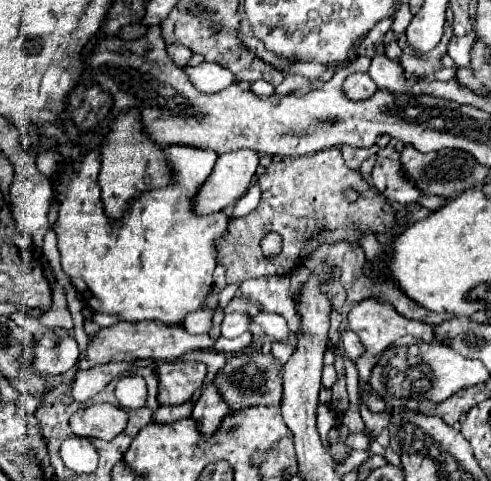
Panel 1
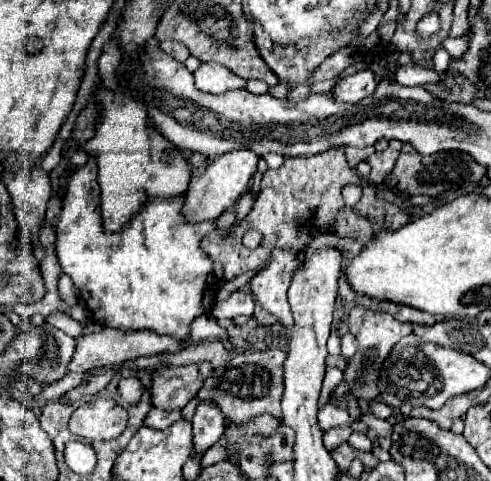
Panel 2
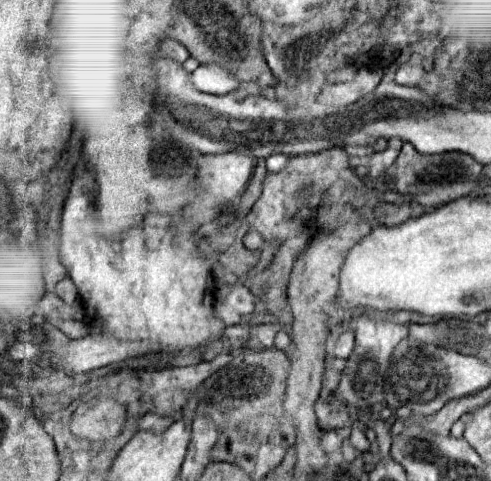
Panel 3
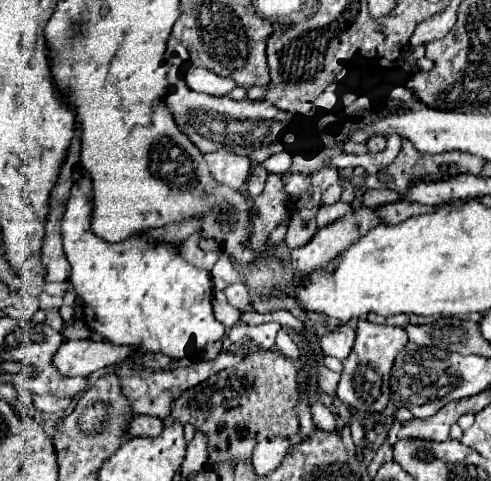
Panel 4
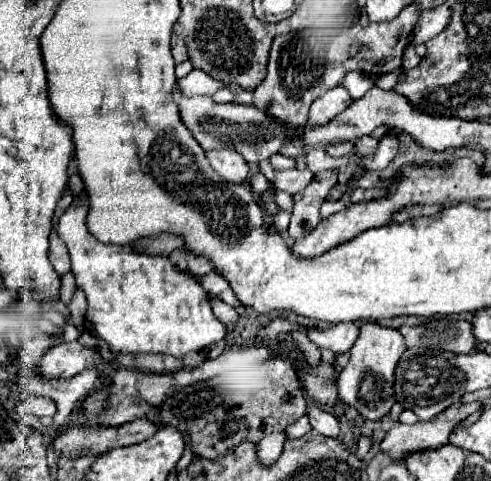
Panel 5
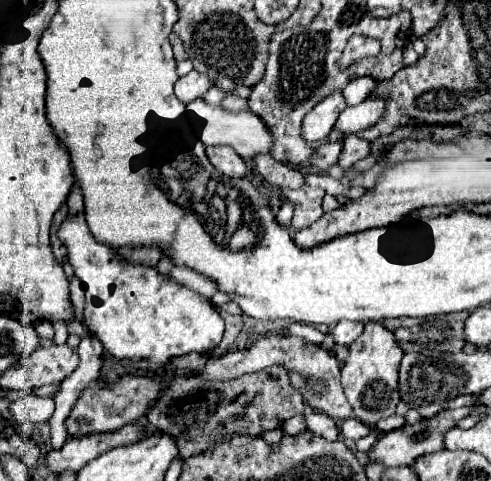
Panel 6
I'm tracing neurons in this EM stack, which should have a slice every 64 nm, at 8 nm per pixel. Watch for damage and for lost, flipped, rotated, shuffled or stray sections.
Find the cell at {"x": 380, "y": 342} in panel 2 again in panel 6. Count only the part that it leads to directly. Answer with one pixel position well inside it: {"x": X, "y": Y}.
{"x": 370, "y": 378}

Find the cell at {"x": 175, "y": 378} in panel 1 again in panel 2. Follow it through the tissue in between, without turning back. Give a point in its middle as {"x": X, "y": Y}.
{"x": 173, "y": 386}

